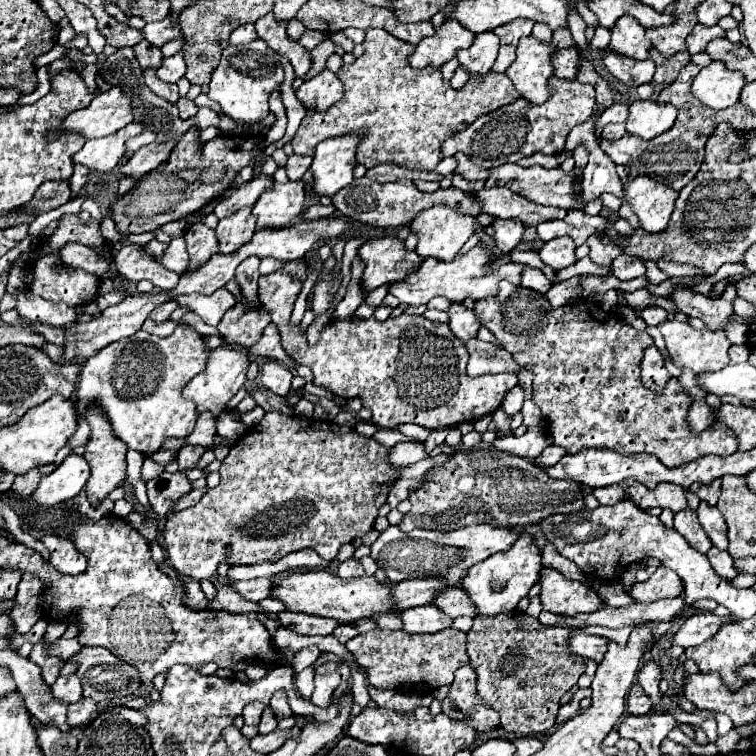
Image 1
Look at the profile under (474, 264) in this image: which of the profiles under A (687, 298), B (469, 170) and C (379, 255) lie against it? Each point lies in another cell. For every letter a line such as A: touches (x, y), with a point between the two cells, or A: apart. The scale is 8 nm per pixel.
A: apart
B: apart
C: touches (406, 274)

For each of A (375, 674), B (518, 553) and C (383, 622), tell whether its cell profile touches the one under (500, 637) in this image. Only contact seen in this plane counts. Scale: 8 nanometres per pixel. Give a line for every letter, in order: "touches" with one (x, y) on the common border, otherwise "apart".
A: touches (466, 650)
B: touches (496, 614)
C: apart

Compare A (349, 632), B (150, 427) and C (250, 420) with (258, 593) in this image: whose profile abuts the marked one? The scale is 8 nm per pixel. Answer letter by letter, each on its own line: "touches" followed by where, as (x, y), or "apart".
A: apart
B: apart
C: apart

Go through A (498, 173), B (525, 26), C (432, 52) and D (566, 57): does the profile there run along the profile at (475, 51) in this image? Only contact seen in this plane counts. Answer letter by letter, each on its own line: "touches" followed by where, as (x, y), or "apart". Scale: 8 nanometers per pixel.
A: apart
B: touches (498, 37)
C: touches (466, 46)
D: apart

